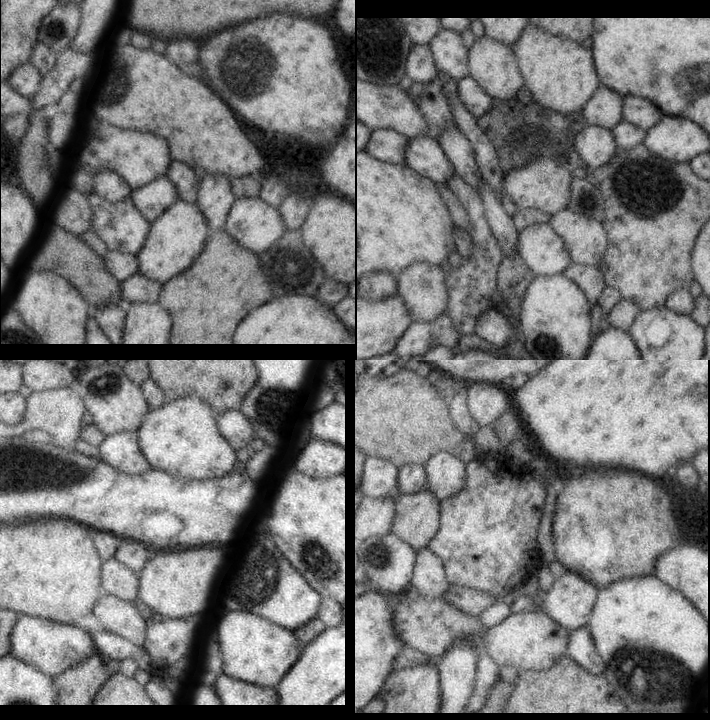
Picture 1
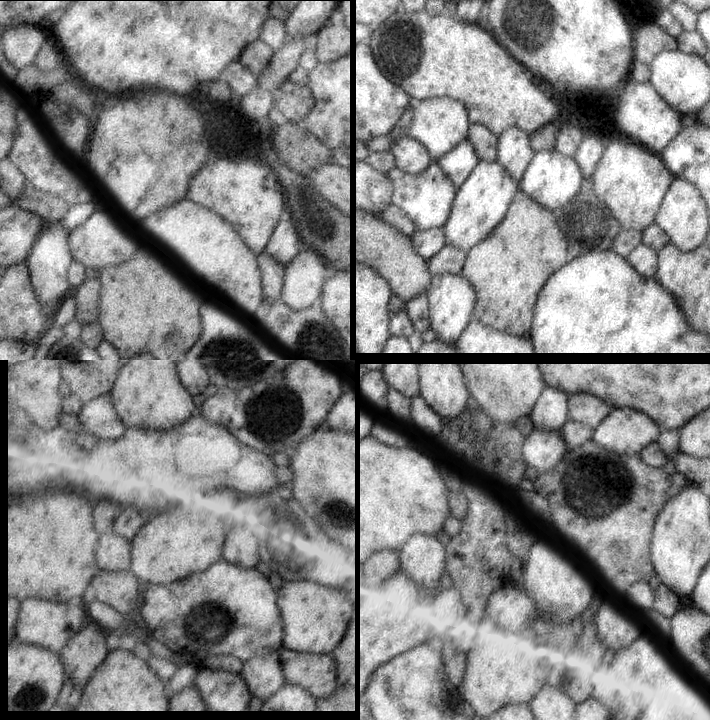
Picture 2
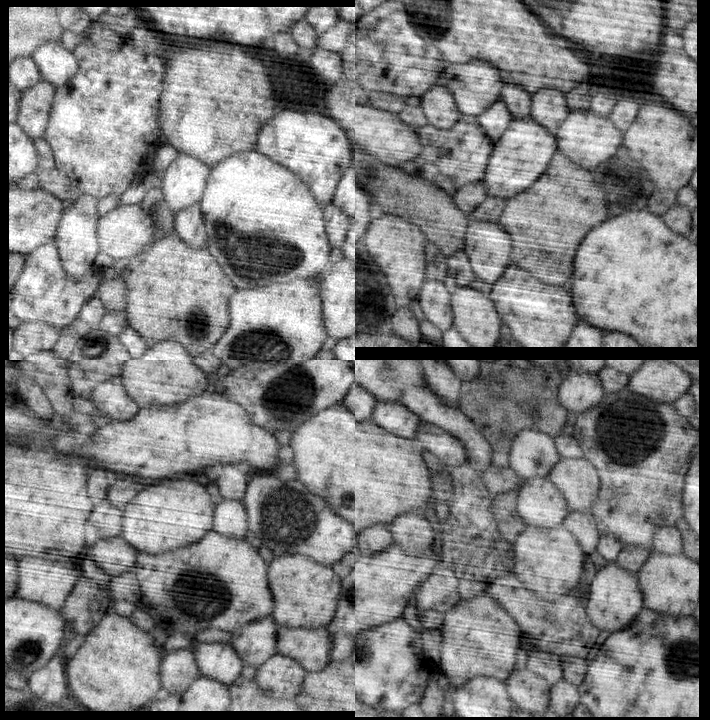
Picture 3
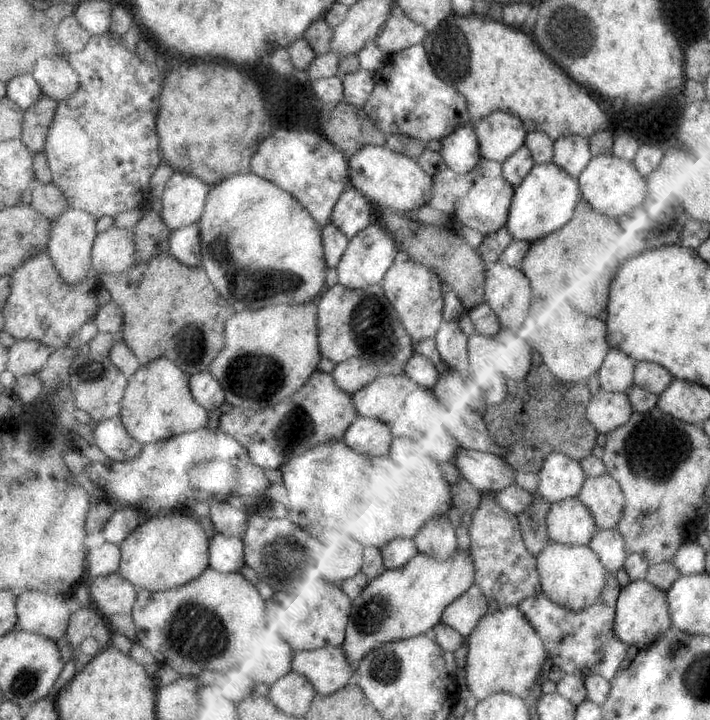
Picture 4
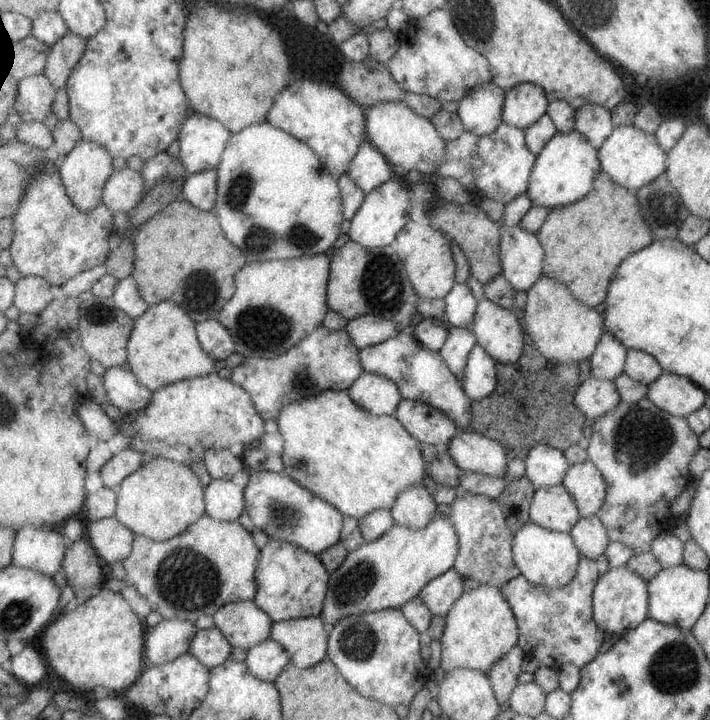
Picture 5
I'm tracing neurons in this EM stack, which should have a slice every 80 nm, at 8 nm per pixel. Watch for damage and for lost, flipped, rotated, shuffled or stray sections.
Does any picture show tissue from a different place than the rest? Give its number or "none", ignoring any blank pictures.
none

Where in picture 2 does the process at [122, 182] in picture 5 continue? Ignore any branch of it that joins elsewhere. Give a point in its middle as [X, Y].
[109, 238]

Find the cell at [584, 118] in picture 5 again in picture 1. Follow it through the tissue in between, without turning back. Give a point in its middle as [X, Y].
[214, 196]

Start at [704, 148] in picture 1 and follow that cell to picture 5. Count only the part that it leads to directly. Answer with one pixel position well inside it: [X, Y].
[670, 393]

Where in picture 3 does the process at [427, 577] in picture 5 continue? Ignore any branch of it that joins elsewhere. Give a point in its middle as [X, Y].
[374, 590]

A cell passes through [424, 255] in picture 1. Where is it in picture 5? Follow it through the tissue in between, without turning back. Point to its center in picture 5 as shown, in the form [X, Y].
[360, 463]

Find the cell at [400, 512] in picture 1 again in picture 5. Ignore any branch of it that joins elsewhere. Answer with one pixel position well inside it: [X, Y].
[66, 56]

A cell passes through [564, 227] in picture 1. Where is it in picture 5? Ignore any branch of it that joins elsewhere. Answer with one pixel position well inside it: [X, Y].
[582, 480]

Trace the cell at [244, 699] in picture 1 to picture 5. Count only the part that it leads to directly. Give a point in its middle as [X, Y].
[307, 639]

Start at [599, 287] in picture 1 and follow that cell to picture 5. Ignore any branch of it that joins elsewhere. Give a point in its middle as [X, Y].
[589, 535]

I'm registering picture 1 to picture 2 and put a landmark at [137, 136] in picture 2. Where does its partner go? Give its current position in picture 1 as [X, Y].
[599, 503]

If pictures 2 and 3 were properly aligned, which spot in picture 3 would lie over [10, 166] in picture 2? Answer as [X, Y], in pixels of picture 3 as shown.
[47, 152]

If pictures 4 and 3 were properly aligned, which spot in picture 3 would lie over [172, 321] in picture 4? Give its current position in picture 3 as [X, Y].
[175, 298]

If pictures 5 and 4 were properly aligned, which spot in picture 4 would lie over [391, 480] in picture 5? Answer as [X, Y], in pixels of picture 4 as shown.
[406, 500]

